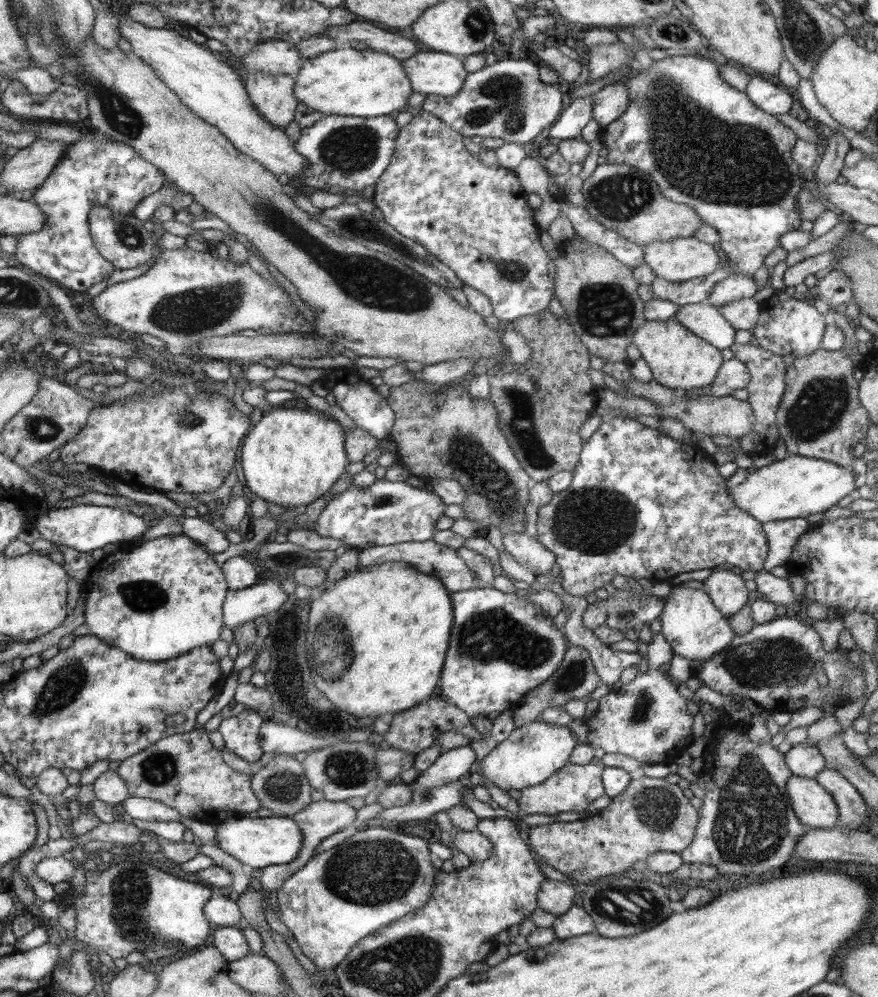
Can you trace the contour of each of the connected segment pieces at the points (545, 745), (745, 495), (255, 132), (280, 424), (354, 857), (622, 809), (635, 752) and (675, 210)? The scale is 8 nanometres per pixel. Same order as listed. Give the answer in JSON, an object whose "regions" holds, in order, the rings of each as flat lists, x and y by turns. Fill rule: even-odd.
{"regions":[[[529,722,516,727,510,736,500,742,488,756,481,761,484,782,490,782,502,790,522,790,546,782,547,778,560,771,570,762,578,742,569,726]],[[788,454,784,460,777,460,763,468,738,468,728,478,731,496,736,506,754,516,760,523,776,523,789,518,805,519,810,514,826,512,838,505,848,495,856,495,858,478,852,468,816,457]],[[126,12,119,14,120,36,128,40,132,53,152,66,164,84,177,93,196,116,214,125,240,152,264,164,277,175,288,174,291,178,302,178,303,170,307,167,307,157,296,149,294,138,288,138,285,129,278,129,258,111,240,76,228,64,218,60,207,46,200,46,190,38,180,36,171,27,148,28,133,20]],[[273,407,258,416,256,426,244,439,243,451,240,456,242,470,246,477,246,486,268,503,292,506,309,505,312,500,321,498,332,488,332,484,344,474,346,470,346,434,342,426,332,422,334,417,322,415,312,409]],[[362,827,342,844,315,855,277,892,280,920,289,928,304,955,320,970,334,970,357,943,378,928,420,910,430,902,438,869,426,840,383,827]],[[644,774,632,776,631,784,622,794,611,798,611,803,599,813,573,822,554,821,552,824,536,825,530,829,528,844,534,849,535,858,541,858,552,868,560,870,580,888,594,878,621,874,634,866,639,860,645,861,657,852,681,853,691,846,698,834,698,810,682,794,677,784,670,784,664,778,652,778]],[[659,632,654,634,648,644,648,670,642,675,636,675,629,684,619,684,614,690,600,698,596,714,585,718,588,726,586,744,594,749,601,748,606,753,624,754,634,757,642,765,645,764,672,764,672,760,682,752,692,741,692,714,686,710,686,698,682,698,674,684,670,684,668,674,658,670,658,666,670,662,674,649]],[[599,164,585,178,581,192,586,202,585,211,592,218,638,246,692,237,703,221,690,205,668,200,648,173,626,164]]]}

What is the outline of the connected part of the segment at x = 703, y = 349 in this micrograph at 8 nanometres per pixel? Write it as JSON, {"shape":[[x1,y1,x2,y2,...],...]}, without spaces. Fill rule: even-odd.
{"shape":[[672,318,650,320,634,334,633,343,639,348,641,358,651,368,653,379,666,388,692,390,707,387,717,378,718,368,724,360,720,351,703,337,696,336,690,329]]}

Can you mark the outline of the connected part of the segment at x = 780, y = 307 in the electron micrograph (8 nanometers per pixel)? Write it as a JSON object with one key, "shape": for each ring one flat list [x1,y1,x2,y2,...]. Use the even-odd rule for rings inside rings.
{"shape":[[775,292,762,300,759,324,751,328,753,343,760,348,778,356,808,356,823,346,824,314,820,314,814,306,804,300,796,300,790,294]]}

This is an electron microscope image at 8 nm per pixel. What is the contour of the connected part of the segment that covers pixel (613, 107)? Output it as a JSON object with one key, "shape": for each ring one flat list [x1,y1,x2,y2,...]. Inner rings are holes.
{"shape":[[614,82,591,96,593,120,601,127,615,123,631,104,630,89,624,83]]}

